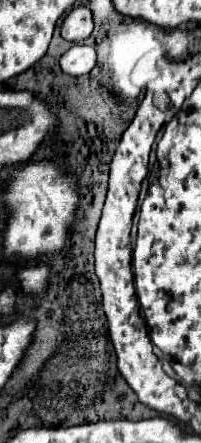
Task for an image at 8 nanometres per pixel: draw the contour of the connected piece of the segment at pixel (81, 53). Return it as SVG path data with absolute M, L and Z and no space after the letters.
M73 45L69 51L63 53L59 63L63 73L67 75L87 75L95 67L95 49L89 45Z

